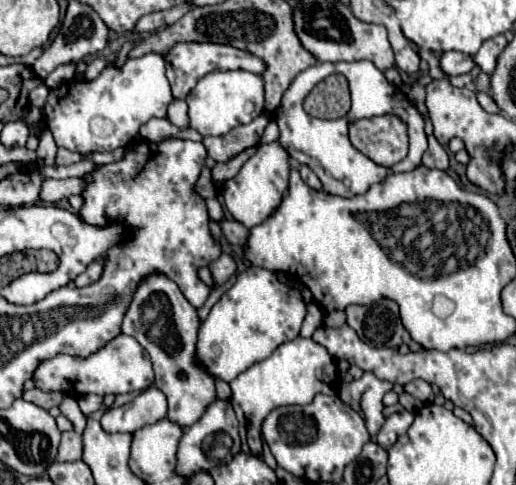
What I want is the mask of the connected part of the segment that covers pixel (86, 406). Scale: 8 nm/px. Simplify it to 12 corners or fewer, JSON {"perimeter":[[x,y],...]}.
{"perimeter":[[80,396],[78,404],[84,416],[104,408],[102,396]]}

